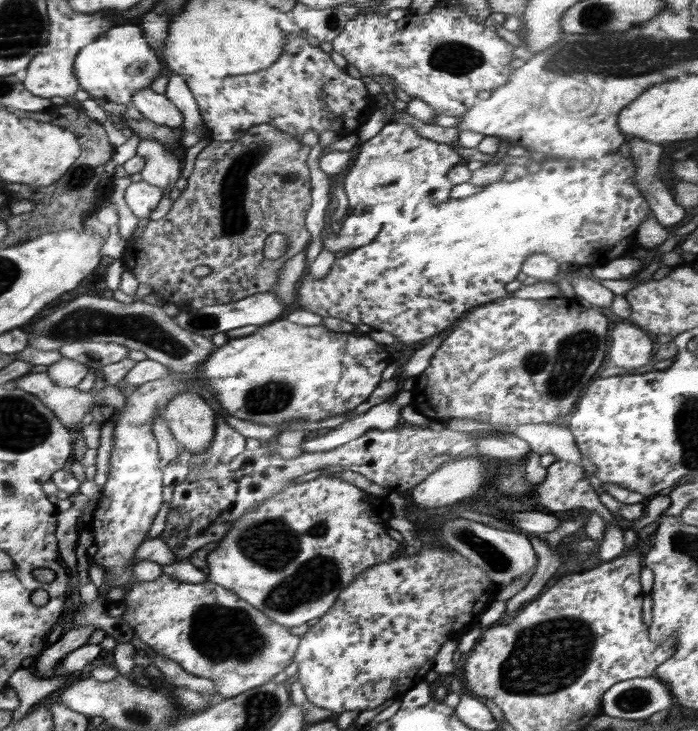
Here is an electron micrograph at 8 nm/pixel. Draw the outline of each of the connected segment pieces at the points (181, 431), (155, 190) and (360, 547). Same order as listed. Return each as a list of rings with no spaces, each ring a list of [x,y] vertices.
[[[182,391],[169,400],[161,415],[174,439],[192,455],[212,446],[216,415],[204,397]]]
[[[144,181],[131,182],[125,189],[124,200],[134,216],[138,219],[148,218],[152,210],[158,206],[158,202],[162,200],[163,194],[164,190],[159,186]]]
[[[320,475],[318,478],[310,481],[292,483],[275,492],[270,498],[263,500],[258,506],[247,510],[232,524],[226,536],[217,542],[216,548],[206,557],[206,562],[209,566],[207,581],[214,582],[214,584],[234,592],[236,596],[250,603],[254,608],[263,612],[270,620],[282,626],[292,628],[306,624],[310,620],[314,620],[314,618],[320,618],[334,604],[340,592],[348,584],[354,582],[353,580],[358,574],[363,573],[370,567],[376,566],[378,563],[388,562],[388,560],[396,556],[403,549],[403,543],[392,539],[388,535],[388,521],[392,516],[393,514],[388,507],[386,496],[372,496],[365,490],[350,484],[350,482],[346,482],[338,477],[332,477],[332,475]]]

